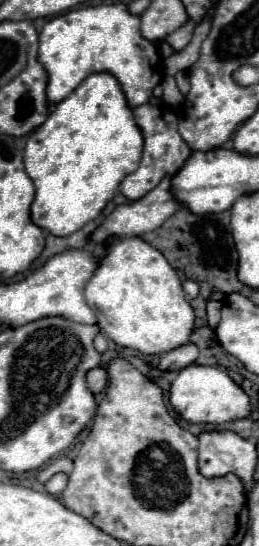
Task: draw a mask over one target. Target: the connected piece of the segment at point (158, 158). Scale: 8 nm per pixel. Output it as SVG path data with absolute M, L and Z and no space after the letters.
M142 104L134 110L134 120L142 132L144 138L144 148L142 148L142 158L140 158L140 166L136 172L128 174L122 182L120 182L120 190L128 200L138 200L142 198L146 192L150 192L152 188L156 188L160 184L160 180L168 174L174 174L182 168L184 160L192 154L192 150L188 148L188 144L180 138L178 128L176 128L176 116L168 106L154 106L154 104Z

